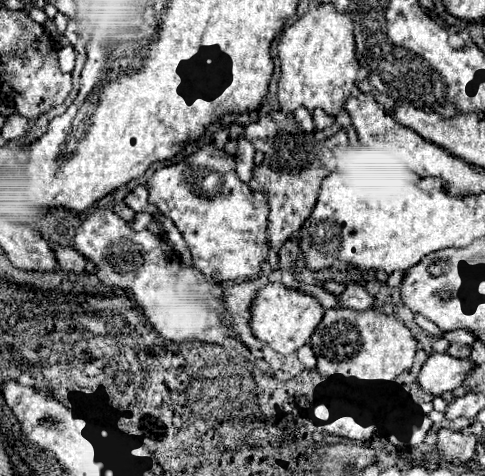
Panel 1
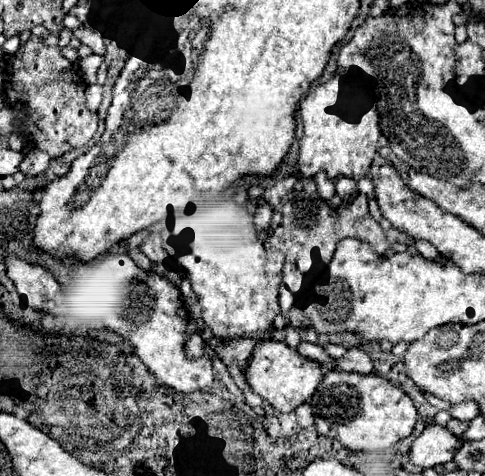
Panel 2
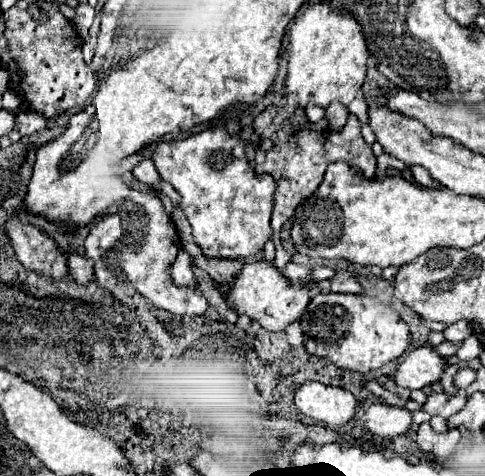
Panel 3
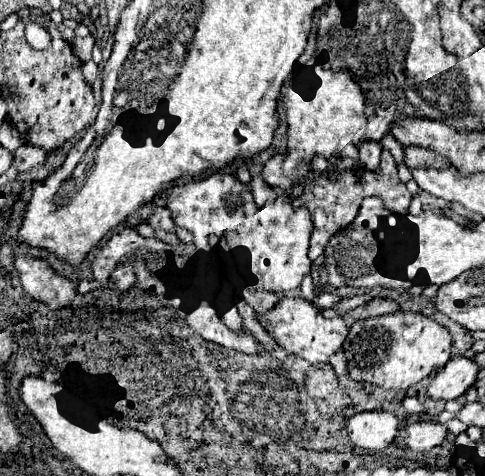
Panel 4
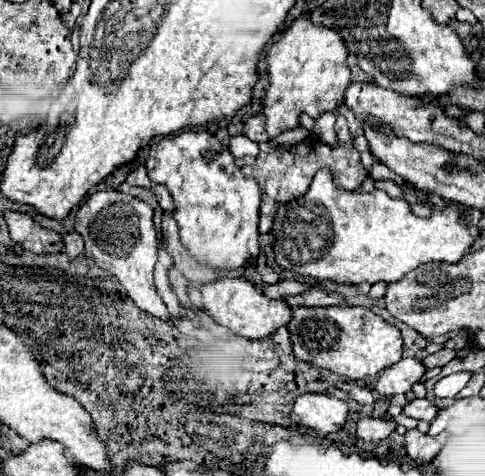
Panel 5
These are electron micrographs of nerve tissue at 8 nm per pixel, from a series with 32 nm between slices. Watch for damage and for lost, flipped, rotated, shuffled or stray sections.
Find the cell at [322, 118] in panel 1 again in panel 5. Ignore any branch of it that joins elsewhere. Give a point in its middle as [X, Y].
[325, 126]

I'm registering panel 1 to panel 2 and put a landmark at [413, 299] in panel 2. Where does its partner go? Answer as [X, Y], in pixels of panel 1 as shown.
[403, 229]

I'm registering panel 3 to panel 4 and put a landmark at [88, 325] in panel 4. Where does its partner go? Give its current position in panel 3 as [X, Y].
[49, 319]

